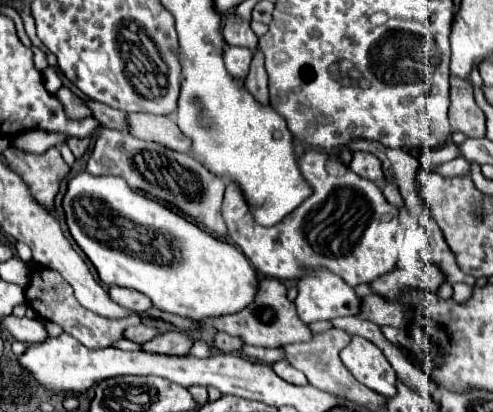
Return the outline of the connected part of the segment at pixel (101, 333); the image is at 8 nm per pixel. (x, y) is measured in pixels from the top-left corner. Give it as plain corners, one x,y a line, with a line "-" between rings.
38,268
32,272
32,282
26,288
26,300
28,304
44,318
50,322
60,324
68,334
72,334
78,342
82,342
86,348
106,348
110,346
114,340
122,338
122,332
128,326
140,324
140,320
136,316
130,316
126,320
110,320
104,316
98,316
90,310
86,310
84,306
78,304
78,300
72,294
72,286
68,282
64,282
64,278
48,268

